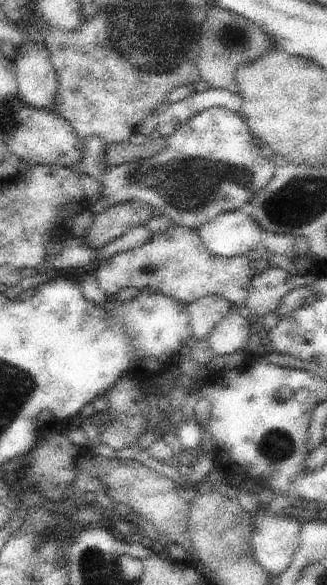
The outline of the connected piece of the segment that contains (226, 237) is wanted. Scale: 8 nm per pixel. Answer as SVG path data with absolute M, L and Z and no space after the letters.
M238 210L221 213L196 231L211 253L227 259L247 256L261 246L261 234L265 233L257 219Z

